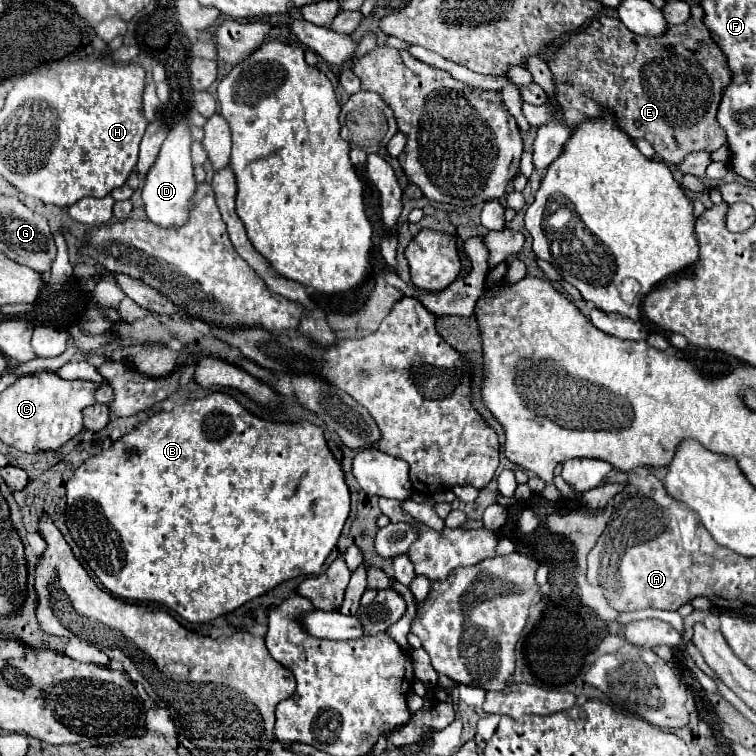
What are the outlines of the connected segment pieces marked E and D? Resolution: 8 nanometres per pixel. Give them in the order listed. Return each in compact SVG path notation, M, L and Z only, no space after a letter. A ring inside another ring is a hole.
M598 15L594 21L590 21L590 25L578 29L578 31L572 31L568 35L568 39L546 59L550 71L552 71L552 77L554 77L554 89L556 89L556 101L568 109L578 109L582 111L586 117L598 117L602 109L610 109L616 117L620 117L620 125L622 129L632 137L632 139L646 139L652 143L652 147L656 149L656 155L660 155L660 159L666 163L666 165L678 165L682 163L690 153L696 153L696 151L716 151L720 149L722 145L726 145L726 135L724 135L724 129L720 127L720 123L716 123L716 111L720 107L720 99L724 95L724 87L728 87L728 83L732 81L732 71L724 59L724 53L720 51L720 47L716 45L716 41L712 39L708 27L704 27L704 21L702 19L688 19L686 23L682 25L670 25L668 27L668 33L664 37L658 37L658 39L648 39L648 37L640 37L632 31L628 31L628 27L624 27L624 23L620 23L620 19L616 17L608 17L608 15Z
M180 125L168 133L164 139L160 153L150 167L144 187L142 187L142 201L144 201L144 211L148 221L160 225L160 227L170 227L170 225L182 225L188 215L188 205L190 197L196 189L196 181L192 175L192 159L190 159L190 133L186 125Z

